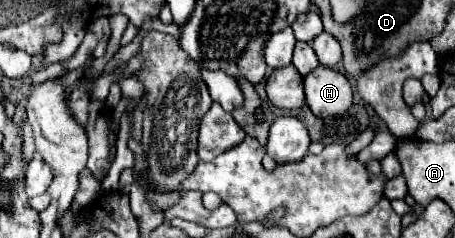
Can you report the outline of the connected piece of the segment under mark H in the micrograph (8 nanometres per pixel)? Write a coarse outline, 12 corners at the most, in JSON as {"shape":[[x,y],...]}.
{"shape":[[319,65],[303,81],[315,117],[351,107],[351,83]]}

